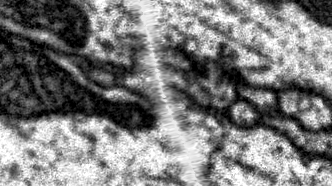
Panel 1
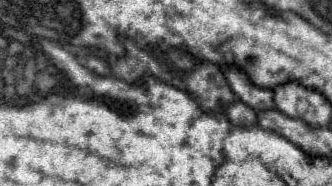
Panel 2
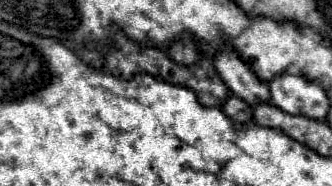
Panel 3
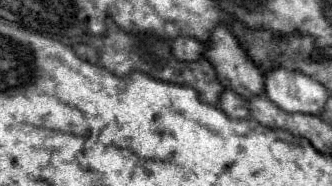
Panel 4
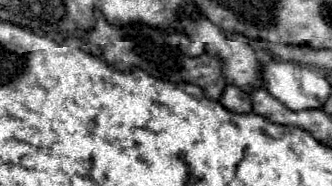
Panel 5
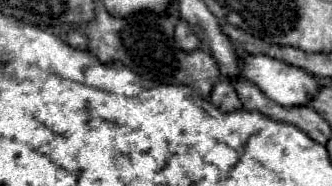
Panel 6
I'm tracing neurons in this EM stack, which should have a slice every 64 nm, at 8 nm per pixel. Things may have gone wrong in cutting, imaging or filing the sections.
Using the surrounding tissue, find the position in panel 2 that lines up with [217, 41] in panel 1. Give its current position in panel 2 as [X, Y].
[218, 47]

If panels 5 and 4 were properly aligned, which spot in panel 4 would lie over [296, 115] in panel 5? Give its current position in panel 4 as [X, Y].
[290, 116]

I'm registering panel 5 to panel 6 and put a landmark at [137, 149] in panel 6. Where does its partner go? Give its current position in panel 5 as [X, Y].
[143, 148]

